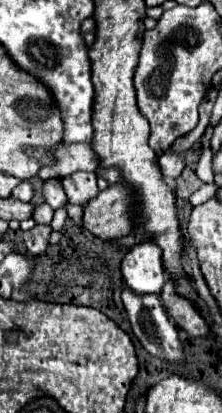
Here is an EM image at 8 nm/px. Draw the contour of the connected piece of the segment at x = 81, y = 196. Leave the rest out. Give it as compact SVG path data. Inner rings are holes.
M73 173L65 179L61 179L63 189L67 193L67 199L71 205L87 205L89 199L97 197L99 189L97 189L97 177L95 173Z

